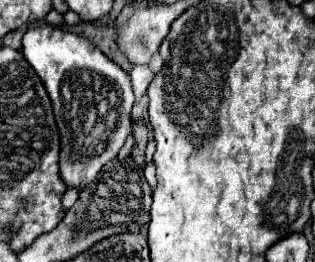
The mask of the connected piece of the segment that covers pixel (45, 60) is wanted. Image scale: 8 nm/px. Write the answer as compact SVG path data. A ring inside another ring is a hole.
M48 23L32 25L26 29L26 33L22 35L22 55L32 65L36 75L42 79L54 105L54 115L62 137L62 151L60 151L62 179L66 187L76 187L76 185L86 187L96 179L96 175L108 161L116 159L126 137L132 133L130 109L134 103L134 95L132 95L130 77L114 61L110 61L100 49L96 49L88 39Z

